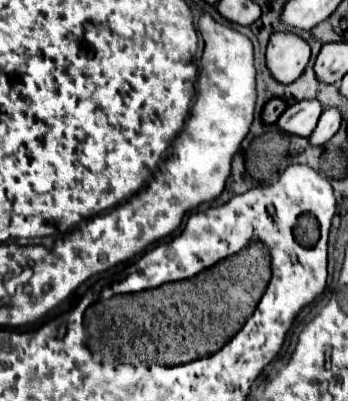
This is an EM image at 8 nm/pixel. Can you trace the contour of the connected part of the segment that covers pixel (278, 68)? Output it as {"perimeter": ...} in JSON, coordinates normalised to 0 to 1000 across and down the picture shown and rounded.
{"perimeter":[[[796,80],[779,90],[761,150],[779,190],[807,209],[836,209],[865,190],[888,155],[894,120],[848,85]]]}

